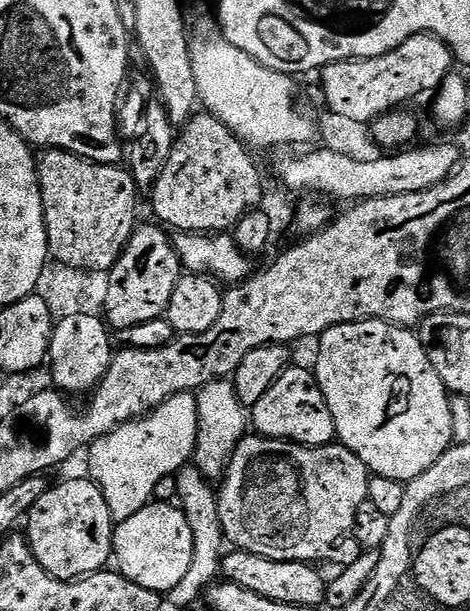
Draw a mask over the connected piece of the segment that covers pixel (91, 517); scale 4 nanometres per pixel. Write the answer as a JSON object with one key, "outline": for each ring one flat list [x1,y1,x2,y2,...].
{"outline":[[83,477,83,479,66,479,63,483,55,482,46,492,44,497,40,497,40,501,36,501,36,505,32,505,32,509,28,512,28,520,30,519,30,524,27,525,25,534,28,536,28,542,30,548,32,549,36,561,40,561,40,565,43,569,50,575,55,575,57,579,64,579,67,581,77,581,87,575,93,575,95,573,101,572,102,567,106,562,110,563,112,559,112,549,113,549,113,533,115,529,114,518,112,513,108,509,108,501,104,497,104,493,95,484,93,479,89,477]]}

